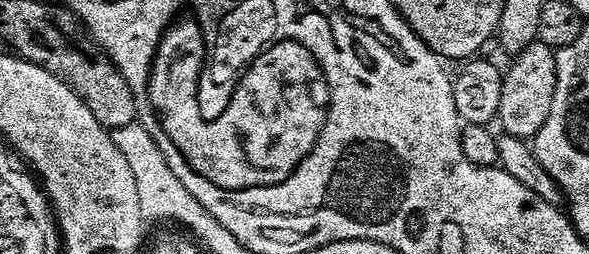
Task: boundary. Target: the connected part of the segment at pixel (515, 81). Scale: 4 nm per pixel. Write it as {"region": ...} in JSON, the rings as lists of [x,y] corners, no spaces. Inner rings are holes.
{"region":[[[535,43],[517,54],[514,61],[504,73],[502,82],[502,102],[500,103],[501,118],[514,119],[511,132],[513,136],[523,139],[537,138],[552,115],[552,107],[556,99],[556,83],[558,82],[558,68],[556,67],[556,53],[551,46]]]}

